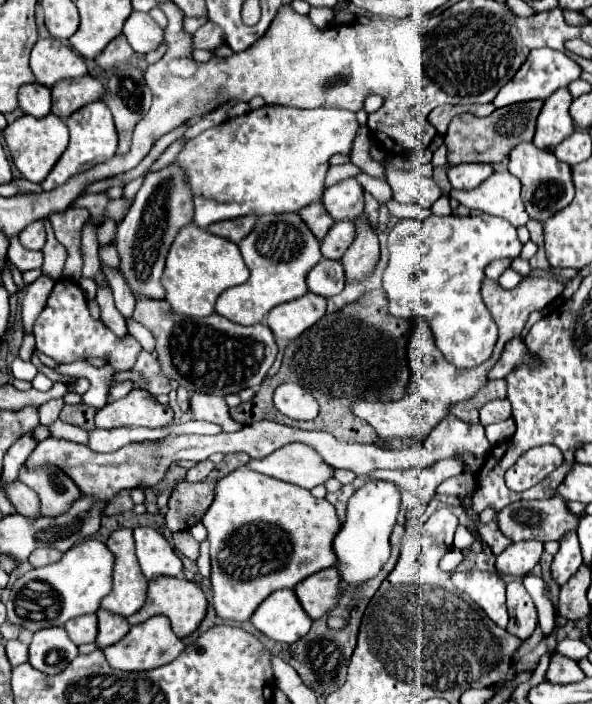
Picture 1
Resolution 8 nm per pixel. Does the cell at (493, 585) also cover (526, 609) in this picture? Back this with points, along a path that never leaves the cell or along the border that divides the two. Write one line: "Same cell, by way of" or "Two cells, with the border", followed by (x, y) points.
Two cells, with the border (506, 629), (506, 626), (509, 622), (509, 612), (507, 607), (506, 596), (507, 585)

